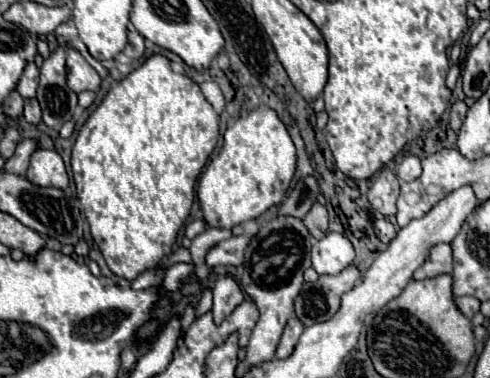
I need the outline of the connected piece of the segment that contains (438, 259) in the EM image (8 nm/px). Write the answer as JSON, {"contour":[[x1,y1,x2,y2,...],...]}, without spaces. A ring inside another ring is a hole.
{"contour":[[440,244,436,248,432,248,426,264,422,268,416,270,416,278,414,280,424,280,424,278,432,278,438,274,450,274,452,272,452,246,450,244]]}

